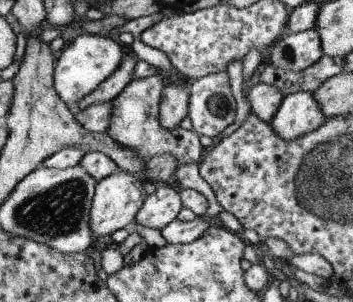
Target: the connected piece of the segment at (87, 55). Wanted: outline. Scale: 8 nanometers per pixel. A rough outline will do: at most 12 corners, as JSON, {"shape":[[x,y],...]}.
{"shape":[[81,34],[55,60],[57,96],[74,109],[118,68],[121,46]]}

